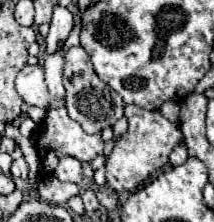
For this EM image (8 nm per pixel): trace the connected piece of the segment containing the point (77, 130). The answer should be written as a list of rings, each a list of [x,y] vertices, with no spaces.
[[[61,107],[61,109],[47,109],[47,117],[45,117],[45,121],[41,123],[41,133],[39,133],[39,137],[35,139],[35,145],[37,145],[39,161],[41,161],[39,177],[47,177],[47,173],[53,173],[55,167],[57,167],[57,163],[59,163],[59,159],[61,159],[63,155],[71,155],[71,157],[79,159],[81,163],[91,163],[91,161],[103,151],[101,133],[87,135],[87,133],[81,129],[81,125],[67,115],[67,109],[65,109],[65,107]]]

